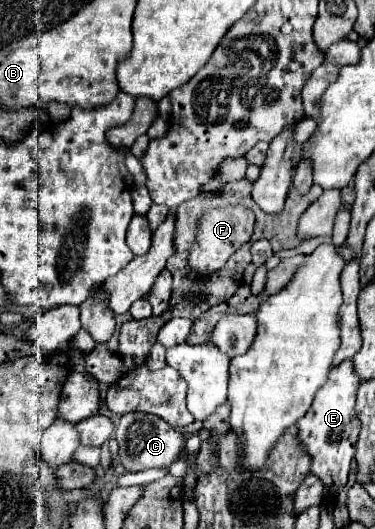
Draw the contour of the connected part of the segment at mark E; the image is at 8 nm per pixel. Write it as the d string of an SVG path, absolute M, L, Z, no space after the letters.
M352 361L334 367L328 381L318 389L310 411L296 423L302 451L310 455L310 473L324 483L324 505L334 507L336 497L348 483L350 465L354 461L354 445L358 441L358 417L354 413L358 377L354 377Z

